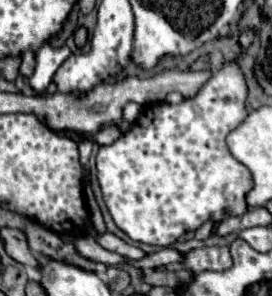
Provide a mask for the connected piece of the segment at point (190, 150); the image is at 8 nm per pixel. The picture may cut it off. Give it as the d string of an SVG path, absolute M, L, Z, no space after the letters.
M224 64L224 68L216 72L194 98L176 106L162 102L150 109L142 109L126 134L114 144L100 148L96 170L102 198L116 226L126 232L130 240L152 246L170 246L184 232L198 230L210 218L220 222L226 216L240 216L246 212L246 192L252 188L252 174L246 166L234 160L226 148L228 132L248 114L248 108L244 106L246 94L246 82L238 64Z

